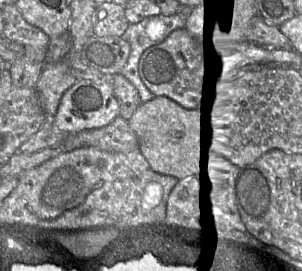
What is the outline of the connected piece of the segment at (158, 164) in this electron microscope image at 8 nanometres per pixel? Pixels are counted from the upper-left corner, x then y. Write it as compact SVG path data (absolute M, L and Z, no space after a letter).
M155 96L141 103L129 119L137 135L139 150L151 168L159 173L184 179L198 175L204 164L229 136L229 126L219 112L219 103L203 108L185 108L166 96Z

